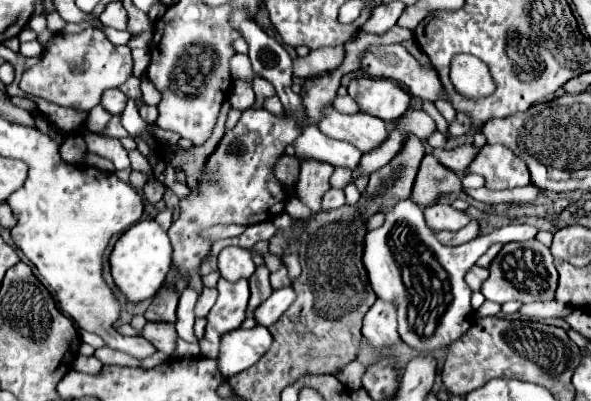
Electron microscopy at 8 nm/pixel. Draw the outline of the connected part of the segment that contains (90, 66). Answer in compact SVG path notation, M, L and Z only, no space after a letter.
M89 27L75 35L55 35L41 63L27 73L57 73L57 103L79 111L91 111L99 105L103 91L115 89L133 77L133 57L127 47L113 45L103 31Z

